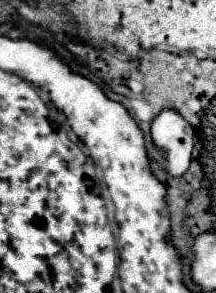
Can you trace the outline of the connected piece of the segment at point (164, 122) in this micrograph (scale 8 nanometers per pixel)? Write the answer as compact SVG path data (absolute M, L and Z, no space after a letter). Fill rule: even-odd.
M162 111L150 127L152 143L166 153L166 173L180 177L190 167L190 153L194 147L194 129L176 111Z

